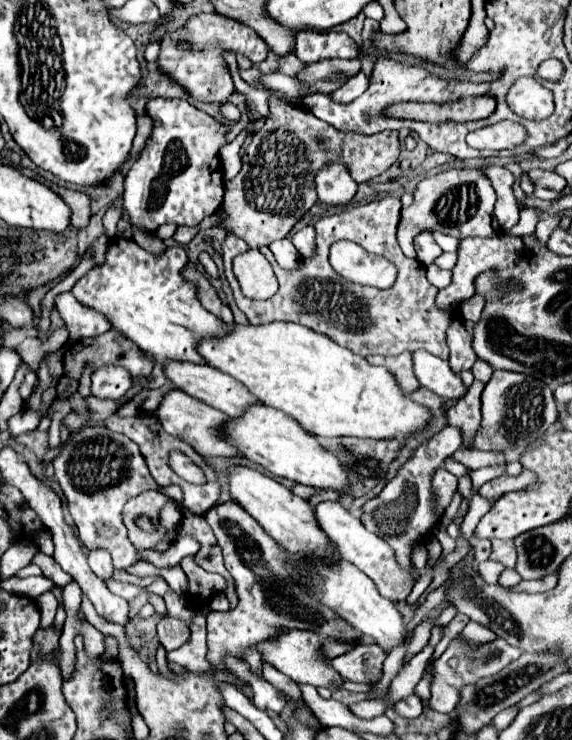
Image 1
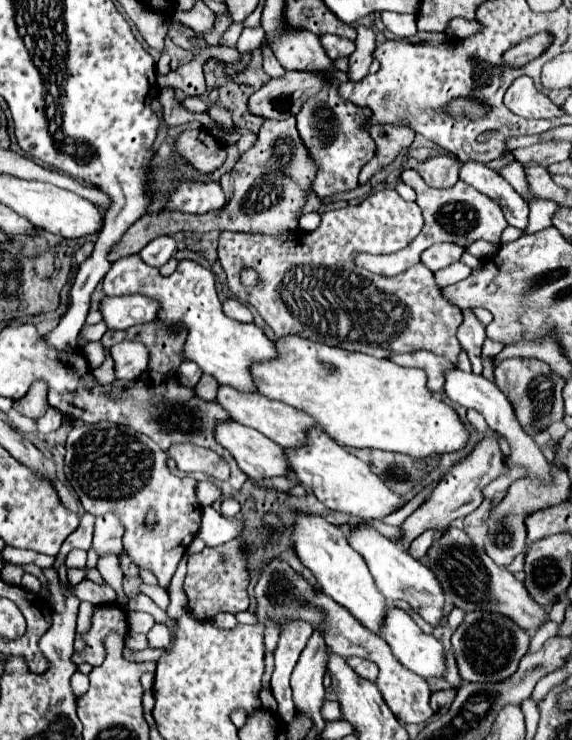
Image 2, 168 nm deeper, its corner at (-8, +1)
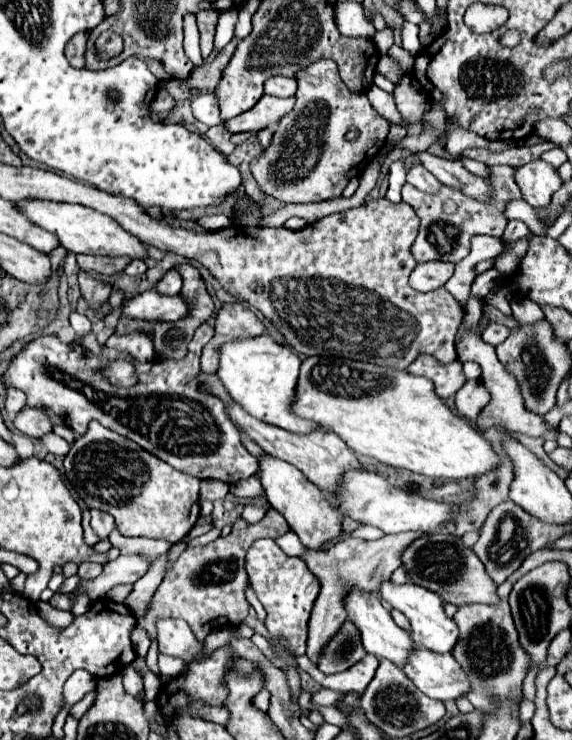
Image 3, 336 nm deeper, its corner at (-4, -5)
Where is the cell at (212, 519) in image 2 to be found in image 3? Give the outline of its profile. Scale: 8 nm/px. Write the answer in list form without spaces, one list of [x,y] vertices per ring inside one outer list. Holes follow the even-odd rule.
[[[244,505],[244,513],[242,513],[242,519],[246,521],[246,523],[258,523],[262,517],[264,517],[264,513],[266,513],[266,509],[262,509],[262,507],[256,507],[256,505]]]

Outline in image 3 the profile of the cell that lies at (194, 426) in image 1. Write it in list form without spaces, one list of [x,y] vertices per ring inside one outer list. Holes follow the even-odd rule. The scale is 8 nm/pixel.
[[[264,453],[258,457],[258,475],[270,505],[284,515],[290,529],[300,537],[300,541],[304,541],[304,545],[318,549],[322,543],[340,535],[340,513],[336,513],[332,505],[328,505],[326,495],[314,483],[310,483],[298,467]]]

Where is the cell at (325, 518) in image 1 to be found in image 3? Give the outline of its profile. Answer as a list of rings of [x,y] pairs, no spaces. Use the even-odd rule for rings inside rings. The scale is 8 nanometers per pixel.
[[[384,579],[380,583],[380,599],[388,601],[394,609],[402,611],[408,619],[410,619],[410,625],[412,625],[412,639],[418,647],[426,647],[426,649],[432,649],[436,653],[450,653],[452,647],[456,645],[456,637],[458,637],[458,629],[456,629],[456,623],[452,619],[446,617],[444,613],[444,605],[442,605],[442,599],[424,589],[424,587],[418,587],[416,583],[404,583],[404,585],[398,585],[394,583],[392,579]]]

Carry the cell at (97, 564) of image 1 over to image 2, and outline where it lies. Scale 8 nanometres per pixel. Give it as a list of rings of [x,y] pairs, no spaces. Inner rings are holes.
[[[112,513],[100,515],[96,517],[92,547],[98,551],[98,555],[106,555],[106,553],[120,555],[122,535],[124,535],[124,527],[120,527],[120,519],[116,519],[116,515]]]

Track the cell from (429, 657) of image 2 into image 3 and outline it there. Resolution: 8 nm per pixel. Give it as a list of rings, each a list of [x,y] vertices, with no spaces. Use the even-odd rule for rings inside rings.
[[[414,647],[408,661],[402,665],[404,675],[432,699],[456,699],[468,693],[468,677],[450,653],[434,653],[424,647]]]

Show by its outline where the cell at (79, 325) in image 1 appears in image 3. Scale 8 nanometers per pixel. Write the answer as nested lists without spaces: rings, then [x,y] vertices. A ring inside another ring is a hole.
[[[144,291],[136,297],[124,301],[122,315],[126,319],[142,319],[142,321],[178,321],[184,317],[184,301],[180,301],[180,295],[176,297],[160,297],[156,293]]]

